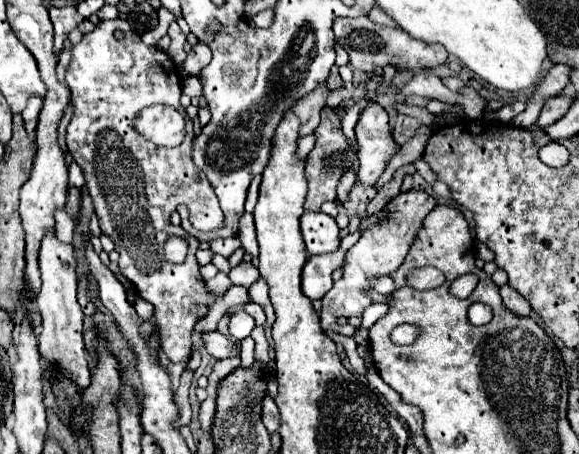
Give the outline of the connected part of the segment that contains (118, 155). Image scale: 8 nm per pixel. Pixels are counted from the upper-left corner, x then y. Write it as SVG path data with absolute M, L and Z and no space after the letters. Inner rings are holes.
M111 19L99 21L95 31L85 33L81 43L73 47L65 77L75 107L75 115L67 127L67 147L75 163L83 169L101 231L113 239L121 255L119 271L135 285L139 297L155 305L155 317L161 327L161 349L173 363L187 361L191 331L207 315L217 297L207 293L197 259L185 259L181 265L165 261L163 243L169 239L169 217L177 205L185 203L197 229L215 231L223 223L223 211L205 173L191 159L195 135L189 117L185 117L185 143L177 149L143 143L141 135L133 131L133 117L149 103L169 103L187 115L179 103L181 77L177 67L167 53L145 45L127 21ZM117 29L125 33L123 39L113 37Z

